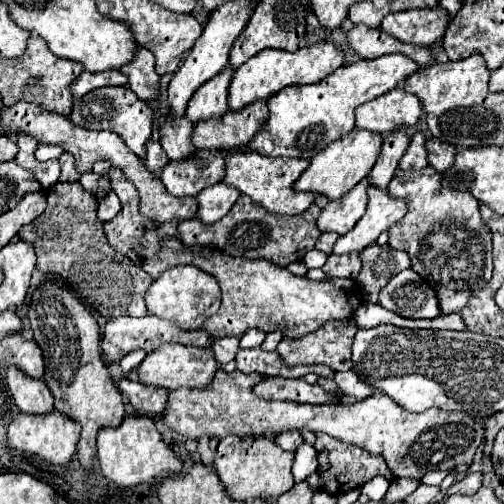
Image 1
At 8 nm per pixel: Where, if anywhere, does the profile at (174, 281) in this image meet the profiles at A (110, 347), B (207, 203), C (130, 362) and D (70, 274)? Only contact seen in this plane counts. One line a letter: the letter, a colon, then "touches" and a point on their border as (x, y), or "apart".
A: touches (173, 323)
B: apart
C: apart
D: touches (144, 296)

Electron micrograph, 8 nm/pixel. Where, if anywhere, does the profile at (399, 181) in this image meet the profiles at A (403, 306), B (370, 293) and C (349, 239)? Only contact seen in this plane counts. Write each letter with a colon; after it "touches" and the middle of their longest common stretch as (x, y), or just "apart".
A: touches (431, 286)
B: touches (403, 250)
C: touches (406, 205)

